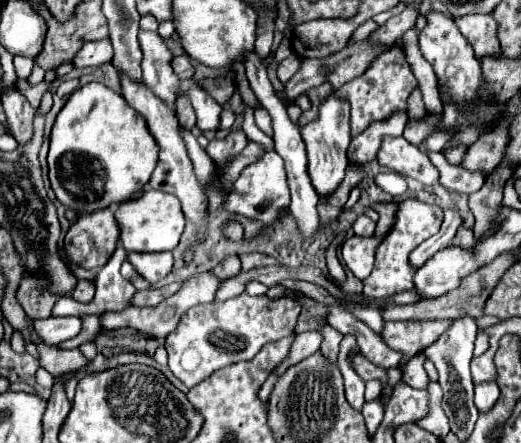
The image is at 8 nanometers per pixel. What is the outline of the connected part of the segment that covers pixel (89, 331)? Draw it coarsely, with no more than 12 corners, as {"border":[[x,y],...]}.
{"border":[[82,316],[82,332],[56,348],[76,348],[94,340],[101,324],[96,316]]}

